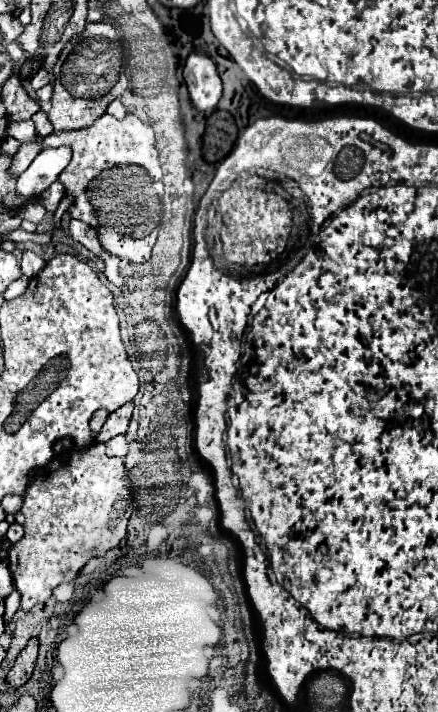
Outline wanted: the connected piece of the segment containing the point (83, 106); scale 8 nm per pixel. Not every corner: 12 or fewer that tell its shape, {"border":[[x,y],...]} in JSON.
{"border":[[119,76],[103,98],[75,98],[53,84],[49,122],[55,132],[81,130],[105,114],[129,86]]}

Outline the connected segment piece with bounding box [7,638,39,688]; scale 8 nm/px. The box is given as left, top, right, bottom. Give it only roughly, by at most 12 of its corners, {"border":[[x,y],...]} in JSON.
{"border":[[31,638],[7,674],[11,686],[31,678],[39,640]]}

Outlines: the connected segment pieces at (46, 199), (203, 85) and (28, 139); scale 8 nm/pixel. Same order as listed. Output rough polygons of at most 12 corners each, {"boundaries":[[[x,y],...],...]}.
{"boundaries":[[[51,184],[39,196],[47,212],[55,212],[63,198],[63,184]],[[205,54],[187,58],[183,78],[201,112],[217,110],[223,86]],[[33,120],[9,122],[7,134],[23,144],[35,144]]]}

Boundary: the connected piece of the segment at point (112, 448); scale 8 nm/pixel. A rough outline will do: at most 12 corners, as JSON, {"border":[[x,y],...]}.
{"border":[[125,436],[105,442],[109,456],[125,456],[129,450]]}

